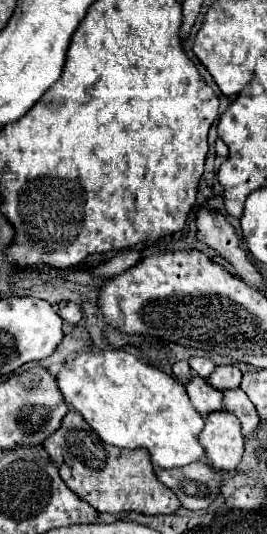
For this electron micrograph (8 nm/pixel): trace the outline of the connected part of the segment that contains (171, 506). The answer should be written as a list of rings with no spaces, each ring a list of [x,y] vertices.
[[[68,411],[68,415],[62,419],[62,427],[46,437],[44,449],[58,467],[62,481],[98,513],[140,511],[148,515],[170,515],[180,507],[176,495],[156,479],[146,449],[118,449],[102,443],[78,411]]]

